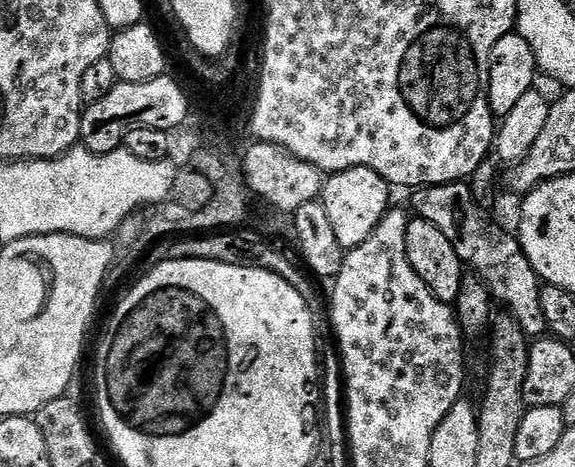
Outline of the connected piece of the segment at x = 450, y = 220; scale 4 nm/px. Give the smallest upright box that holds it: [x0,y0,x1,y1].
[410,181,547,339]

